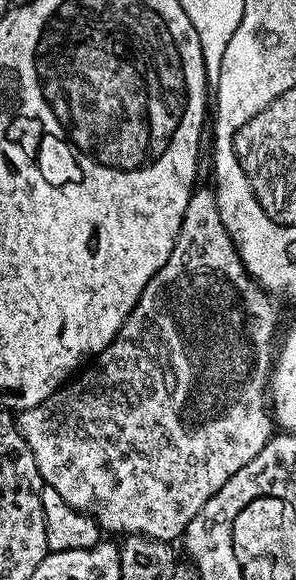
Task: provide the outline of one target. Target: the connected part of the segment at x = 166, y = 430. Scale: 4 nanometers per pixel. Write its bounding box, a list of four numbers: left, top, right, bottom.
[17,190,280,540]

